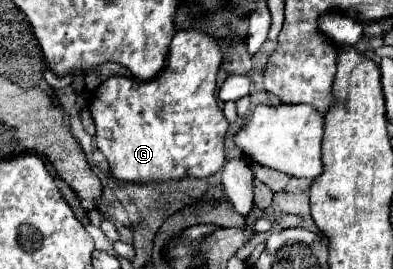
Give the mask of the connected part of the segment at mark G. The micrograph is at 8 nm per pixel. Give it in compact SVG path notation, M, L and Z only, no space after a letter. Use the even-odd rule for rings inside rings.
M181 30L171 40L165 68L151 80L143 82L127 76L111 76L89 98L89 112L95 120L95 144L107 156L109 170L123 182L157 182L183 176L205 178L219 172L225 164L223 138L227 132L227 118L215 98L215 76L223 62L219 44L197 30Z

